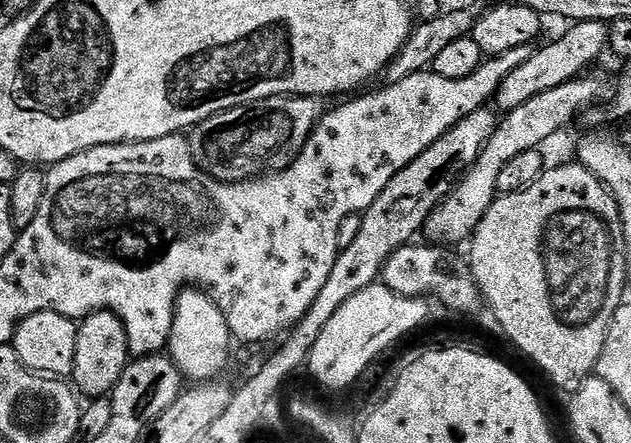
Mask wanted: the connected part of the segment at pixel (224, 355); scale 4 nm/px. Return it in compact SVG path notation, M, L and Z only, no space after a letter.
M193 286L185 289L174 305L174 325L168 355L183 377L190 382L214 382L230 360L232 337L226 316L209 291Z

